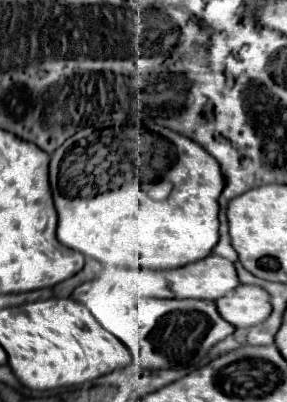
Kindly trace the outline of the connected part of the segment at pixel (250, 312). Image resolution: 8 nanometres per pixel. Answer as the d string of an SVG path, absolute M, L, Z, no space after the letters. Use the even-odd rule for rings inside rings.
M240 284L234 292L228 292L218 302L218 312L222 312L224 320L230 320L236 328L256 326L264 322L270 312L270 296L264 288L252 284Z

